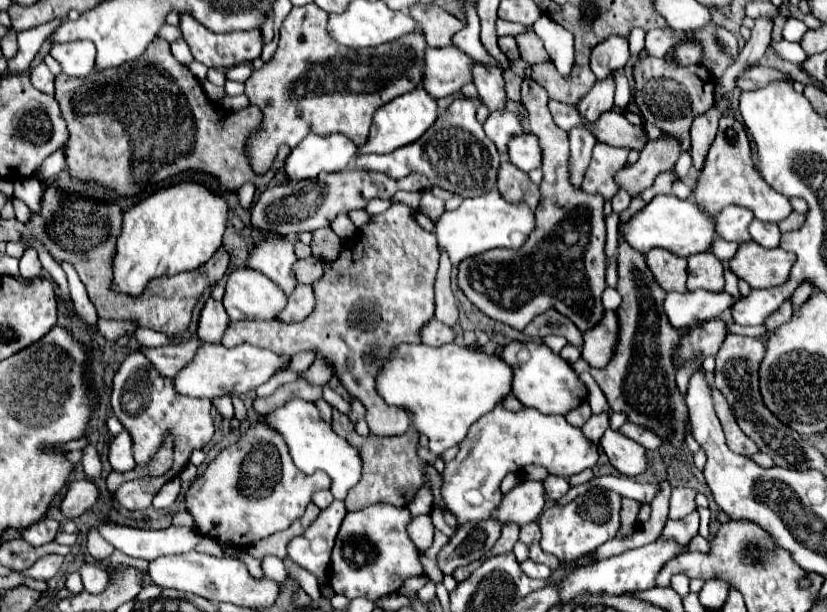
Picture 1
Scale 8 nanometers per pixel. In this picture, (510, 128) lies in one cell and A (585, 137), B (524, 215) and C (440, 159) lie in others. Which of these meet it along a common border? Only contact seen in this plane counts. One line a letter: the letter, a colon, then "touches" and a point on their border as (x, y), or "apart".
A: apart
B: apart
C: touches (490, 139)

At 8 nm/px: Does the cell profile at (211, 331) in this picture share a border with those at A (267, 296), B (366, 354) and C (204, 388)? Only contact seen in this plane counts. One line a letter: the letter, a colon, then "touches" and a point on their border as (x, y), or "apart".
A: touches (225, 310)
B: touches (225, 331)
C: touches (212, 343)

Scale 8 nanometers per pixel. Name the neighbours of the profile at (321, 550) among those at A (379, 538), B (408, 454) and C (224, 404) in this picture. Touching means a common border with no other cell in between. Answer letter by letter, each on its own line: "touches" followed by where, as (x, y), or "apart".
A: touches (334, 544)
B: touches (345, 505)
C: apart

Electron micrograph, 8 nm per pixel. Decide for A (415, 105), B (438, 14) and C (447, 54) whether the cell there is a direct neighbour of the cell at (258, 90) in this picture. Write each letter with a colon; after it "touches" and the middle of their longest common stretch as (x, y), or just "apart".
A: touches (382, 105)
B: touches (423, 35)
C: touches (423, 65)

